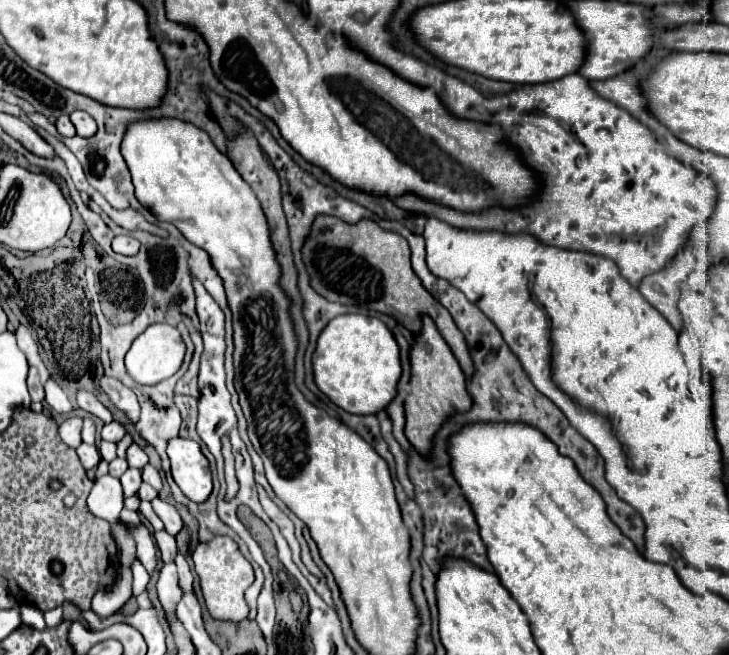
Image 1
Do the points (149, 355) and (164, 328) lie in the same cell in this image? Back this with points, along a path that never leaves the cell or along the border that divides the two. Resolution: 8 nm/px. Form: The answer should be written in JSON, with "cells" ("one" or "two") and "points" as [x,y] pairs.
{"cells":"one","points":[[159,341]]}

